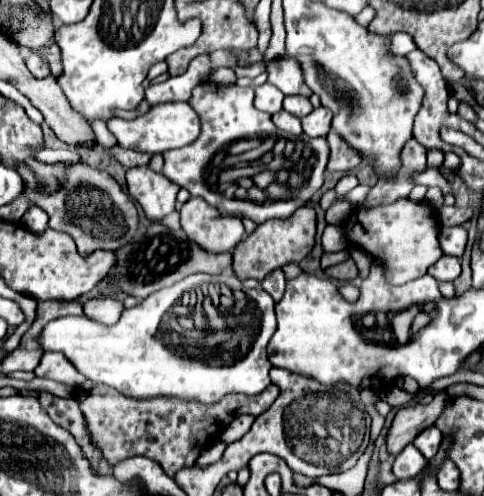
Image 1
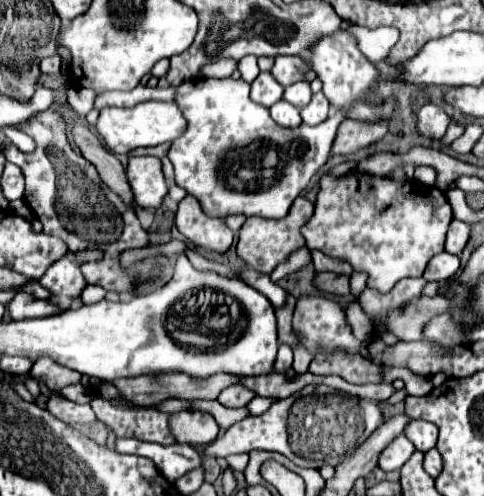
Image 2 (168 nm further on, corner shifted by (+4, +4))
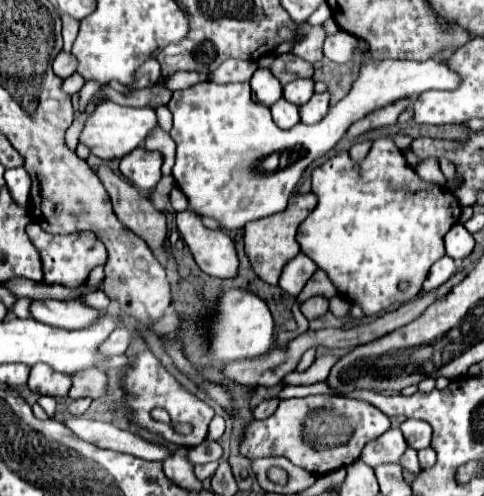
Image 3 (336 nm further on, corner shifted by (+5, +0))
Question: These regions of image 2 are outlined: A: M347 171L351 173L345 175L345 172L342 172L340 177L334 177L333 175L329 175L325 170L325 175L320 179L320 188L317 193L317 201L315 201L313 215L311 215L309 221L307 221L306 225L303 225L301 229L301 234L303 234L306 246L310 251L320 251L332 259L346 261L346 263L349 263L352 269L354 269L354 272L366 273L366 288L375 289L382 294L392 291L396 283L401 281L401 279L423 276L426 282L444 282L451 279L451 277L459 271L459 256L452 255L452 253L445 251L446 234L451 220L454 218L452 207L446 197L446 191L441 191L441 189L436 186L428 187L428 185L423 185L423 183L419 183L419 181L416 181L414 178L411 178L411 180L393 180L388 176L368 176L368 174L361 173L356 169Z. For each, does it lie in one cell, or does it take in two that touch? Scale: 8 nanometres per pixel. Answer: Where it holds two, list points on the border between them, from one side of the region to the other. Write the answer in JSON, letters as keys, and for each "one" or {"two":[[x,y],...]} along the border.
{"A":{"two":[[444,251],[438,252],[428,262],[422,275]]}}

